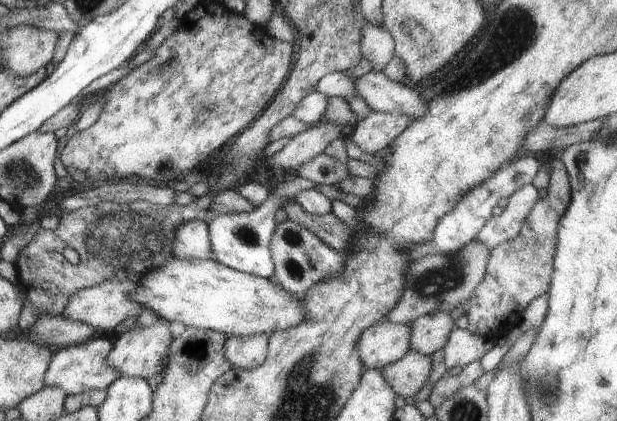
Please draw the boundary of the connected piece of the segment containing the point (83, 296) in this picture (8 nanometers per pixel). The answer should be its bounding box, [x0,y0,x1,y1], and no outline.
[62,279,140,334]

